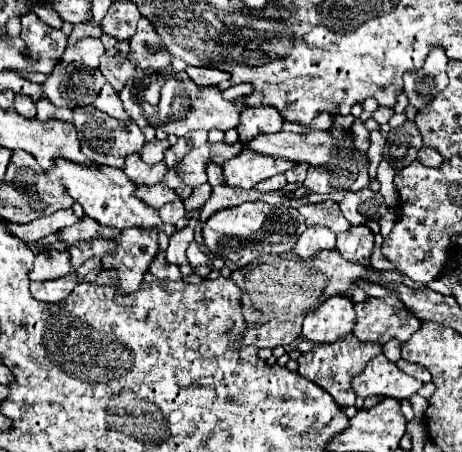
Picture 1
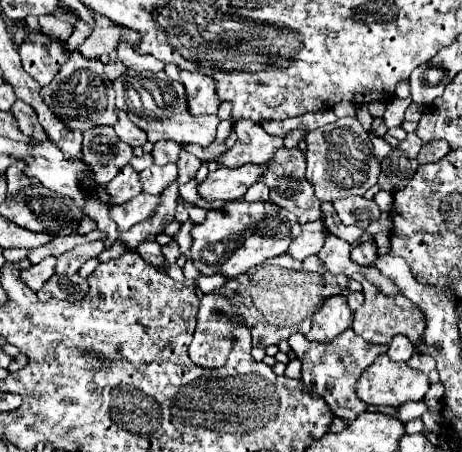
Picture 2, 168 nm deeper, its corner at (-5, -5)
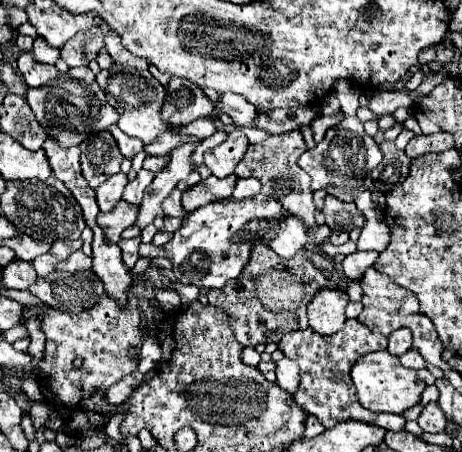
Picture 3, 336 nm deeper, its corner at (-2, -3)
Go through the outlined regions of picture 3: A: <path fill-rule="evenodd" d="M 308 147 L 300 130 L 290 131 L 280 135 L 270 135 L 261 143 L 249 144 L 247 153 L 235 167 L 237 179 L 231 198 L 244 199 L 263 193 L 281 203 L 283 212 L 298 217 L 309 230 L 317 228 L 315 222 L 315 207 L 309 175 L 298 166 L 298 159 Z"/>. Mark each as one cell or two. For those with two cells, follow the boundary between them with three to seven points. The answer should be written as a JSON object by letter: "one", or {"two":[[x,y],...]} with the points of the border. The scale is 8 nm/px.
{"A":{"two":[[239,178],[254,177],[260,184],[260,192]]}}

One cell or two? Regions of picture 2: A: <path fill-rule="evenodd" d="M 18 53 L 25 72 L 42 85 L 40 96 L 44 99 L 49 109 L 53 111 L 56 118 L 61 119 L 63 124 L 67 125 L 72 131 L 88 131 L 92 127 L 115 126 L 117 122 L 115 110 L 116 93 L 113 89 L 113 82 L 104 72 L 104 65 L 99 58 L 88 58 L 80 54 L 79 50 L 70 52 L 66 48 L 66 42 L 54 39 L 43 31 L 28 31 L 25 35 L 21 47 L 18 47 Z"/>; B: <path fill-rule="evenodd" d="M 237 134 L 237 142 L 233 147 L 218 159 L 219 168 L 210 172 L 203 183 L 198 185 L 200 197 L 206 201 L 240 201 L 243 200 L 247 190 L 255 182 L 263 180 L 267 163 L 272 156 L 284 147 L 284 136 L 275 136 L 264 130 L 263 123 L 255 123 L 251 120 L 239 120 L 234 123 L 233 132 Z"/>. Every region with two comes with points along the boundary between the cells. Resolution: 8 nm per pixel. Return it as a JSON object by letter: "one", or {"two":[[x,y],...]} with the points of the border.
{"A":{"two":[[71,52],[50,82],[42,86]]},"B":{"two":[[266,164],[246,163],[234,167],[219,166]]}}

